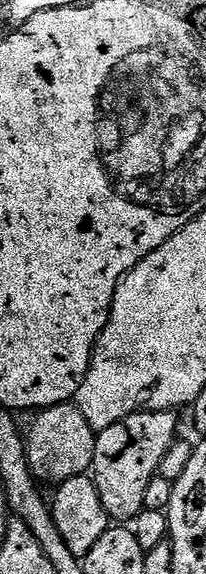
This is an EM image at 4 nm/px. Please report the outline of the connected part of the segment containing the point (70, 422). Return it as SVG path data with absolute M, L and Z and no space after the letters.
M63 403L40 411L31 430L28 429L27 459L34 477L41 482L58 484L66 479L82 477L91 468L96 450L97 432L89 426L88 420L74 404Z

